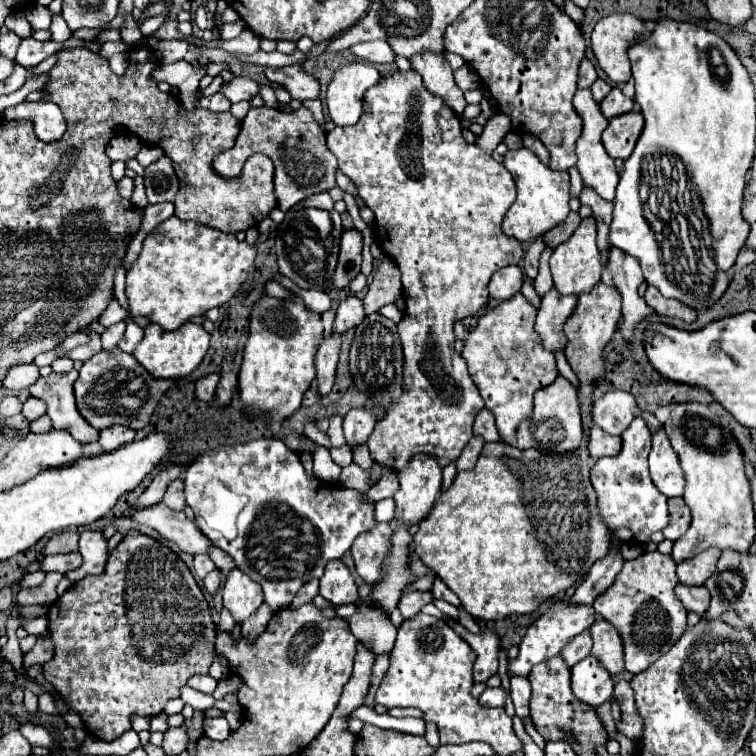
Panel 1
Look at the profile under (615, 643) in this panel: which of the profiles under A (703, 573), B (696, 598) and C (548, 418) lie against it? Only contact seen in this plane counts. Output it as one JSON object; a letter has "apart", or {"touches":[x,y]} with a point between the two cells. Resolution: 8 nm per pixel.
{"A":"apart","B":"apart","C":"apart"}

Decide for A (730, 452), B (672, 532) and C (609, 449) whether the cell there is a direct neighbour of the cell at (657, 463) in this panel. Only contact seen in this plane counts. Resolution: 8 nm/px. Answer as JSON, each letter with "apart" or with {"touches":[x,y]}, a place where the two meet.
{"A":{"touches":[678,460]},"B":{"touches":[675,496]},"C":"apart"}

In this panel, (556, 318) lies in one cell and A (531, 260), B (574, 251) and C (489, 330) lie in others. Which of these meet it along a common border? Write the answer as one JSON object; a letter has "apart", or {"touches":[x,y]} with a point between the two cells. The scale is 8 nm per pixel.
{"A":"apart","B":{"touches":[564,294]},"C":{"touches":[540,335]}}

